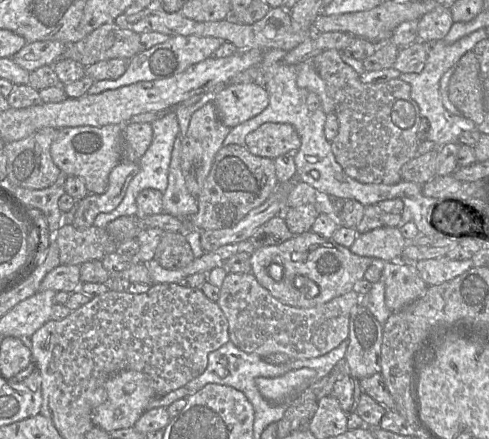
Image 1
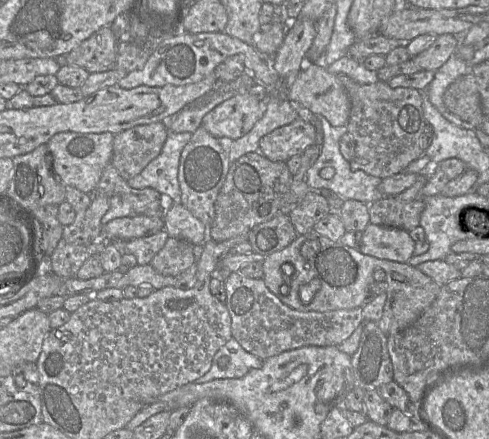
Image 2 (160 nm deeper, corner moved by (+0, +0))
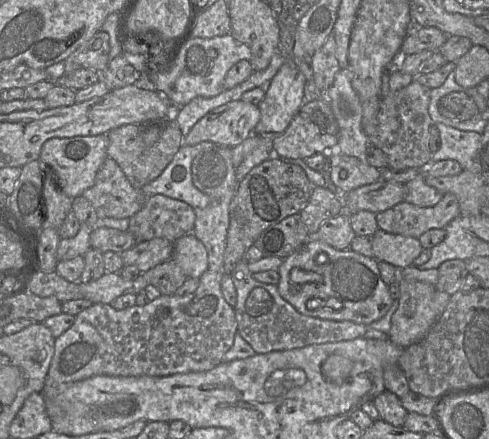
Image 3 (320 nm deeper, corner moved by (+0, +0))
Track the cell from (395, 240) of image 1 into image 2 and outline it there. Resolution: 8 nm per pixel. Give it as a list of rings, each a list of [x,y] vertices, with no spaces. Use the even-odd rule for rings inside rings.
[[[369,223],[362,232],[358,250],[379,259],[408,263],[414,255],[415,243],[404,229]]]

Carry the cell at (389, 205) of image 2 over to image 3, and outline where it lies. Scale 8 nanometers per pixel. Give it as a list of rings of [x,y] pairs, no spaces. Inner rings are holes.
[[[451,193],[432,207],[419,207],[402,201],[399,204],[376,213],[378,228],[385,232],[419,238],[431,229],[444,229],[460,215],[459,202]]]

